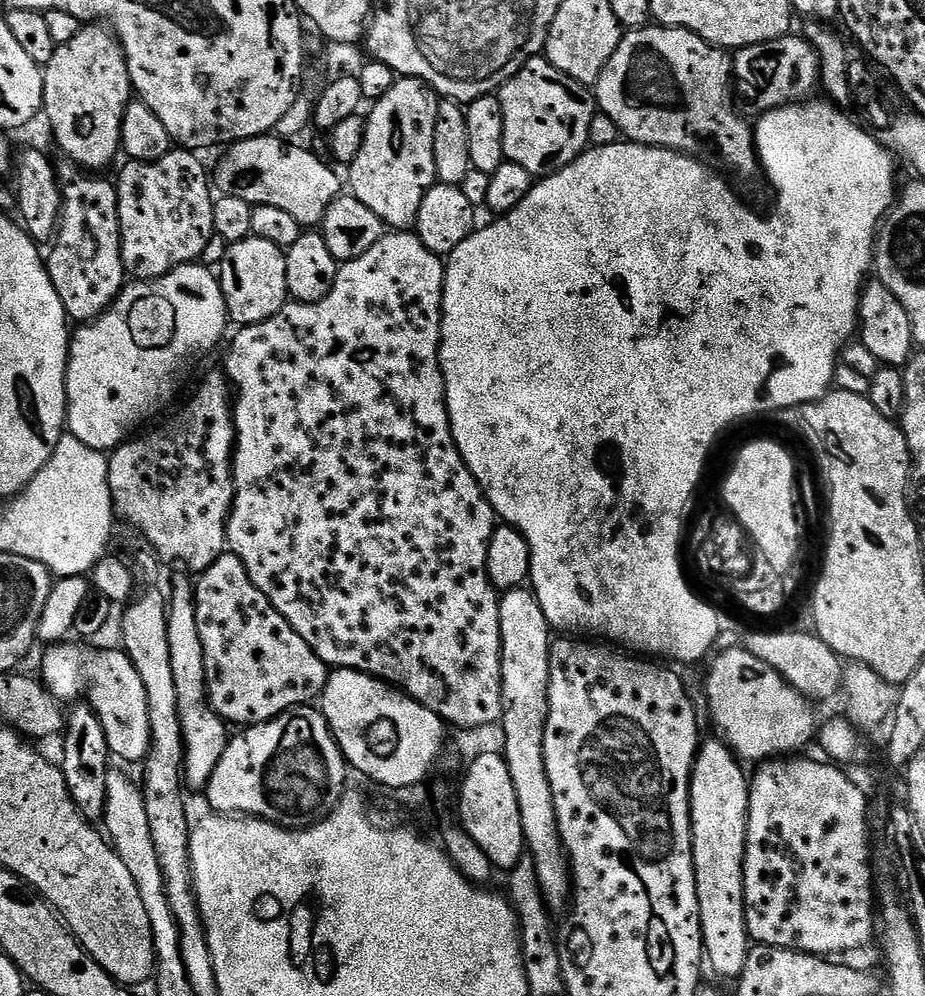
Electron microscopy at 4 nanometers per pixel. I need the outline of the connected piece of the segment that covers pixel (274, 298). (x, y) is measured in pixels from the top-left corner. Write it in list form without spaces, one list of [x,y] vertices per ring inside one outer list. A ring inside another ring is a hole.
[[[249,236],[247,240],[238,242],[237,244],[227,245],[224,249],[224,261],[218,266],[218,279],[220,282],[220,289],[224,291],[224,297],[228,303],[228,314],[233,321],[237,320],[237,325],[243,326],[246,324],[257,324],[258,322],[266,322],[274,314],[278,314],[278,310],[282,310],[285,304],[289,303],[290,297],[288,295],[288,287],[286,286],[286,252],[285,249],[274,246],[274,242],[266,242],[257,236]]]

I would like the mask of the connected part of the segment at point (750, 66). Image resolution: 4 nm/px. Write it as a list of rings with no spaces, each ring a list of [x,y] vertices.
[[[803,35],[779,36],[770,42],[739,49],[732,56],[732,82],[739,111],[763,114],[811,97],[820,84],[820,60]]]

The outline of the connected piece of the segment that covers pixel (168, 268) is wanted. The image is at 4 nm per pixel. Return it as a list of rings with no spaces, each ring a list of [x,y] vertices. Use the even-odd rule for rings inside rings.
[[[173,150],[167,152],[162,158],[154,162],[142,162],[141,160],[128,160],[125,168],[120,172],[120,180],[115,181],[116,193],[118,194],[118,218],[120,219],[120,249],[122,250],[122,262],[124,263],[125,273],[136,280],[156,280],[159,276],[165,276],[180,268],[184,264],[199,261],[206,250],[206,242],[214,234],[214,210],[212,201],[214,199],[214,188],[210,183],[210,172],[204,169],[204,164],[199,160],[197,153],[192,150]]]

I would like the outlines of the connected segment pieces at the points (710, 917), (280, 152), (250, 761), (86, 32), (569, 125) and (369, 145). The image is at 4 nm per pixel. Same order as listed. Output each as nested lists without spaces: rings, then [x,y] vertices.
[[[705,739],[692,767],[690,810],[698,910],[707,963],[720,976],[738,978],[746,966],[750,937],[744,905],[744,855],[748,833],[749,777],[723,739]]]
[[[275,134],[255,136],[249,140],[238,140],[225,152],[228,153],[216,164],[216,172],[214,168],[215,187],[225,196],[242,198],[253,206],[274,206],[278,210],[286,210],[286,214],[291,214],[294,222],[298,222],[301,229],[312,230],[323,225],[324,215],[330,202],[334,202],[337,196],[341,195],[341,173],[339,176],[335,172],[337,169],[327,159],[325,159],[326,161],[319,160],[310,149],[299,148],[296,142],[289,142]]]
[[[316,706],[291,708],[264,724],[245,727],[241,736],[233,735],[226,754],[214,770],[206,789],[208,804],[216,814],[239,814],[245,818],[269,820],[280,828],[313,828],[332,813],[346,795],[350,765],[345,760],[323,712]]]
[[[100,22],[85,23],[80,32],[74,34],[74,38],[70,38],[70,42],[56,45],[54,58],[50,58],[50,62],[43,65],[42,71],[44,73],[42,116],[43,119],[48,119],[57,146],[68,155],[65,157],[81,170],[103,173],[105,171],[103,168],[110,167],[112,159],[116,155],[118,157],[121,155],[120,139],[124,112],[134,96],[128,63],[115,32]]]
[[[543,55],[526,61],[522,70],[514,74],[504,83],[504,87],[499,89],[498,95],[502,102],[504,158],[510,162],[518,162],[518,166],[530,170],[533,178],[543,178],[561,172],[589,147],[590,122],[598,111],[593,93],[585,85],[574,82],[574,78],[562,74],[562,70],[555,68]]]
[[[411,78],[397,79],[395,86],[381,100],[371,105],[372,113],[367,113],[364,125],[364,141],[362,150],[358,150],[358,158],[347,165],[346,184],[351,195],[362,202],[369,210],[374,210],[385,226],[392,230],[412,230],[416,227],[418,210],[422,210],[422,198],[437,183],[434,166],[434,122],[436,121],[437,93],[427,84]]]

